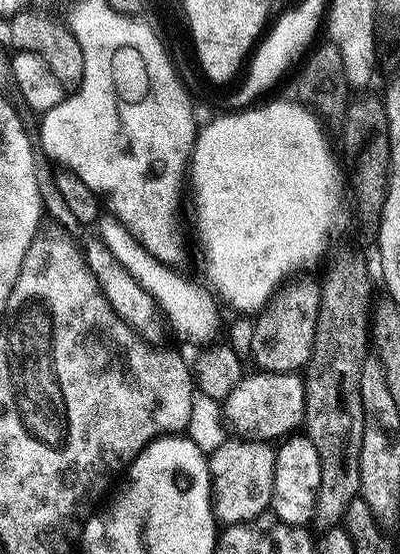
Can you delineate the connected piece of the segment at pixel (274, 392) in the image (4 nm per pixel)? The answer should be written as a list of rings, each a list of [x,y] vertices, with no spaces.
[[[253,371],[253,374],[242,376],[241,382],[235,387],[227,400],[223,403],[224,419],[230,426],[233,425],[242,437],[256,439],[259,441],[272,442],[273,437],[284,439],[294,431],[302,428],[305,419],[305,383],[296,372],[269,373]]]

